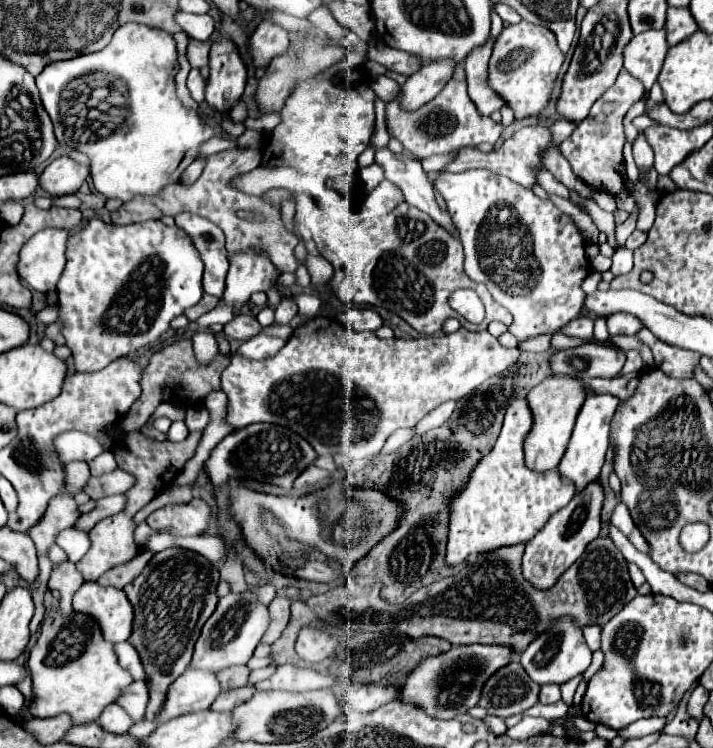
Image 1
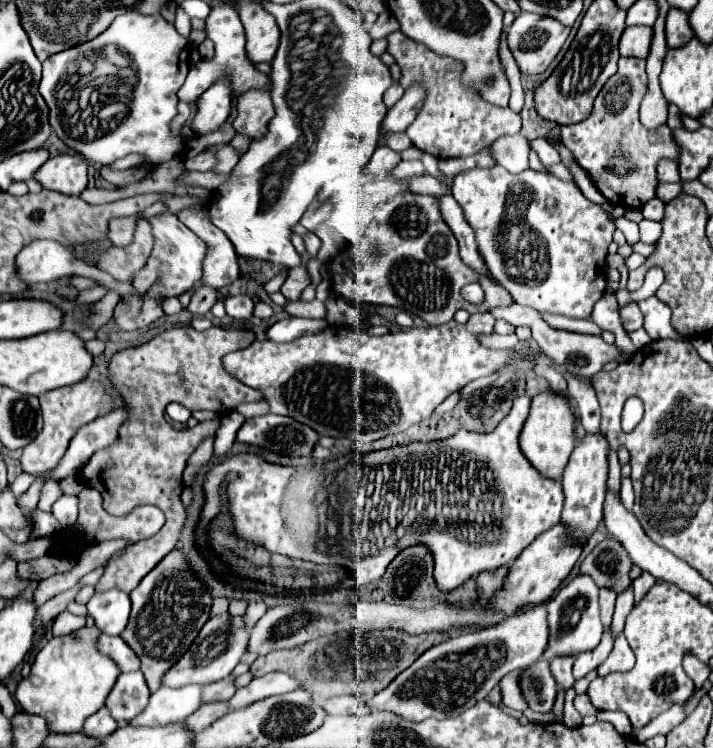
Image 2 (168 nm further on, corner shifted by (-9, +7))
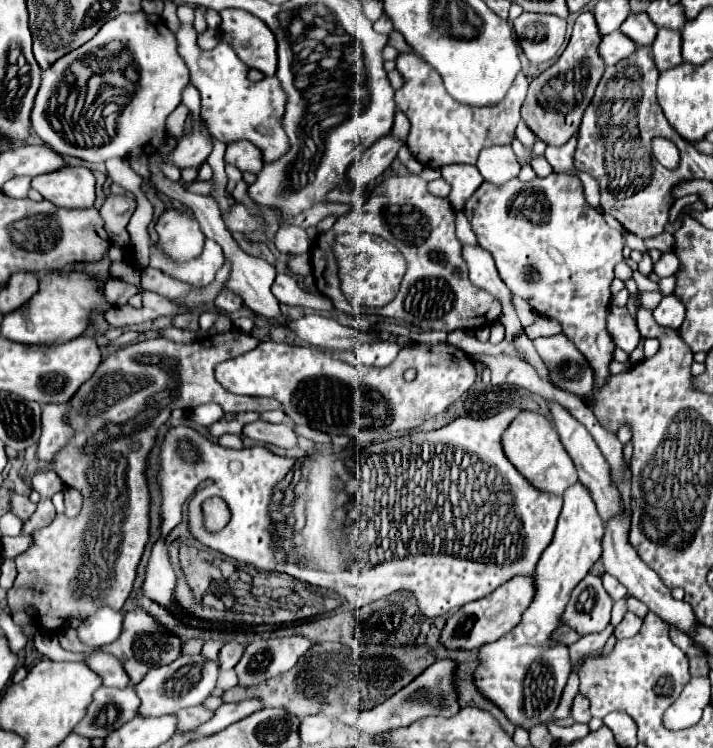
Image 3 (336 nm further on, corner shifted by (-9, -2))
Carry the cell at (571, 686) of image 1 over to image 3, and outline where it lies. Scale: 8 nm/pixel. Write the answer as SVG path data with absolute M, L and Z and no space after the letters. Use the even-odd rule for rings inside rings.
M623 597L623 599L619 599L615 605L613 605L613 613L611 613L611 623L613 625L617 625L621 619L623 619L623 615L627 613L627 597Z

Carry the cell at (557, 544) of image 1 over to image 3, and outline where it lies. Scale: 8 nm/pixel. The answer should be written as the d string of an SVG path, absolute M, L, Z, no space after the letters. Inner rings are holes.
M515 577L511 579L511 583L505 583L495 589L495 593L487 599L467 603L467 607L461 607L447 617L445 627L441 629L439 643L449 651L469 651L503 637L507 631L511 631L511 627L515 627L515 623L519 623L519 615L523 615L523 609L527 609L527 603L531 603L533 591L533 579Z

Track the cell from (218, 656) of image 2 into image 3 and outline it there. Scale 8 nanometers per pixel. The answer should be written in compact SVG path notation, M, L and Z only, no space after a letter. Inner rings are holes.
M201 653L193 657L179 657L169 665L151 669L137 685L133 685L137 697L141 699L137 713L143 717L161 717L161 715L177 713L179 709L185 709L185 707L201 705L215 689L217 673L219 673L217 661L207 661Z

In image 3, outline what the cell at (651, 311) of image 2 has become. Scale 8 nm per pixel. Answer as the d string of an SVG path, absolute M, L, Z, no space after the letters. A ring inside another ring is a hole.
M665 295L661 303L653 309L655 321L659 321L663 327L679 329L685 321L685 305L675 295Z

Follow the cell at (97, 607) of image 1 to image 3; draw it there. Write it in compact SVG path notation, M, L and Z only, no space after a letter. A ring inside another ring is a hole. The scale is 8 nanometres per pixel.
M103 607L77 627L77 637L87 647L101 647L119 637L121 623L123 623L121 611L111 611L109 607Z

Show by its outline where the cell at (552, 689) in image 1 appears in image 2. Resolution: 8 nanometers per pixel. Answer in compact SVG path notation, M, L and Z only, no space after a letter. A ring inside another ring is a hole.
M555 658L551 662L551 674L561 690L569 690L575 682L571 674L571 666L573 666L573 658Z

